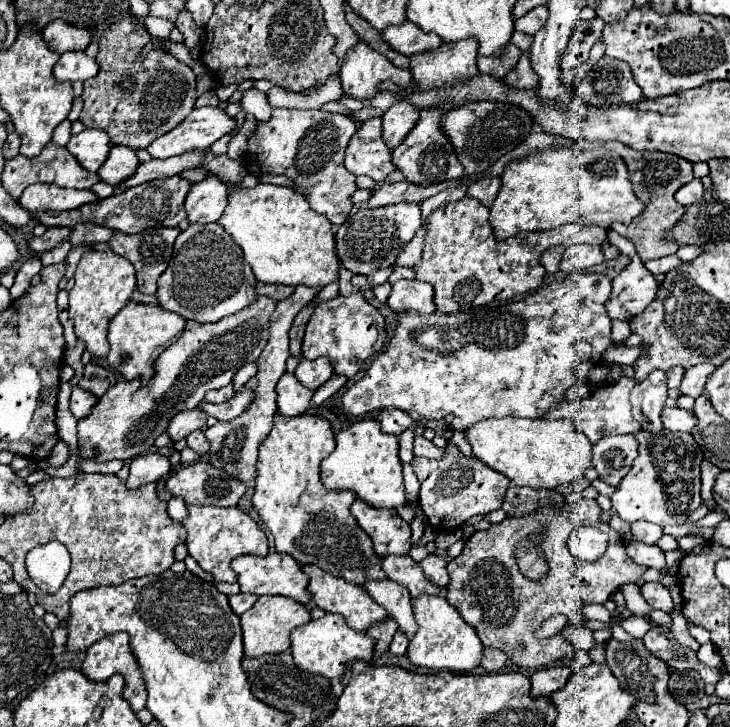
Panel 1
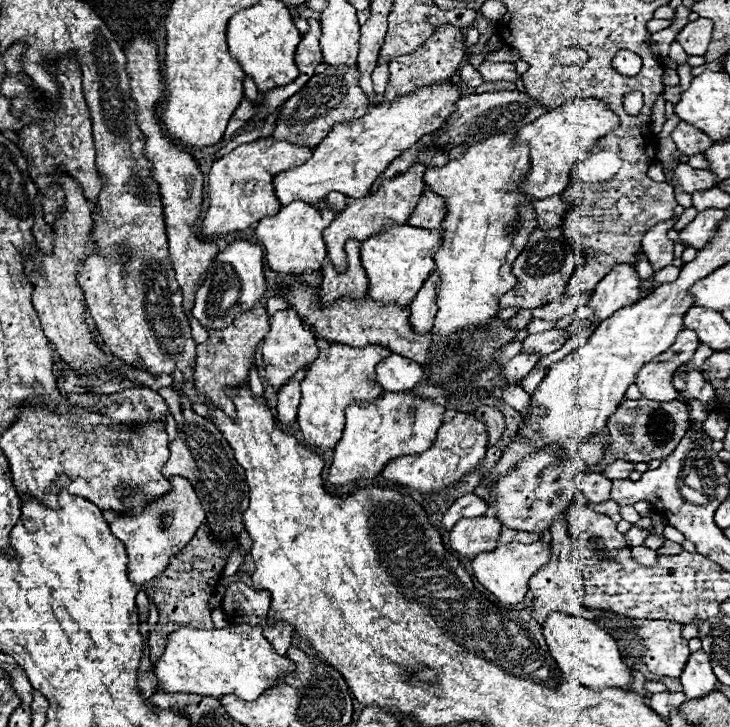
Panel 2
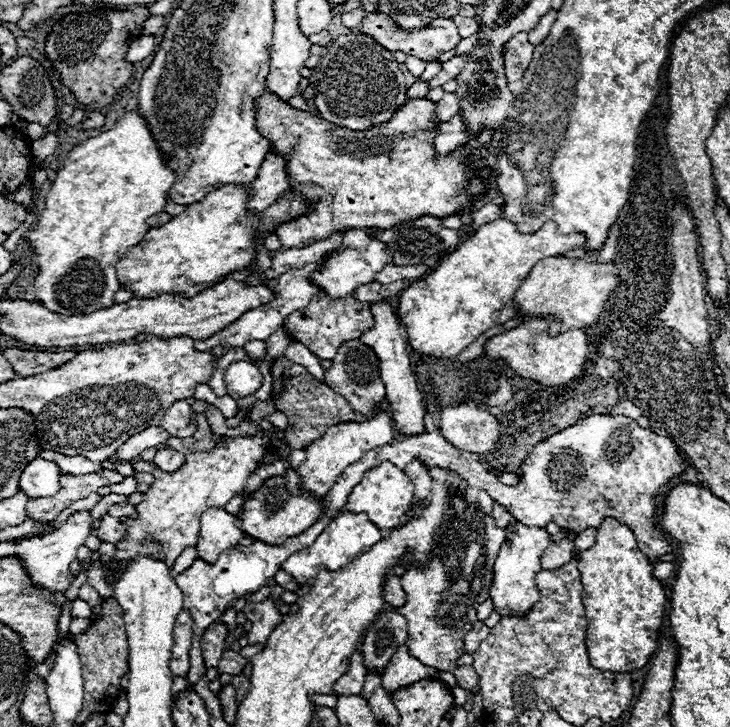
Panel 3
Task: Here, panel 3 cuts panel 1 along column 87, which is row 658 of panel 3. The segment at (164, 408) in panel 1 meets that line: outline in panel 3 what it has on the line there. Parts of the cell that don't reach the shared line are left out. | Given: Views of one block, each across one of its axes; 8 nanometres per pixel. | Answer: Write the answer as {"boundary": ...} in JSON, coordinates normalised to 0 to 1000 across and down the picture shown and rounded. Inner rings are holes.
{"boundary":[[[625,680],[616,688],[616,726],[603,740],[584,779],[562,776],[551,790],[551,809],[556,814],[556,831],[545,836],[559,853],[559,891],[578,913],[619,924],[625,938],[638,952],[652,955],[655,927],[647,916],[625,919],[625,908],[636,900],[636,872],[652,856],[652,839],[671,823],[671,806],[677,795],[677,773],[688,746],[693,743],[693,726],[682,726],[674,707],[660,707],[652,693],[644,693],[636,682]]]}

